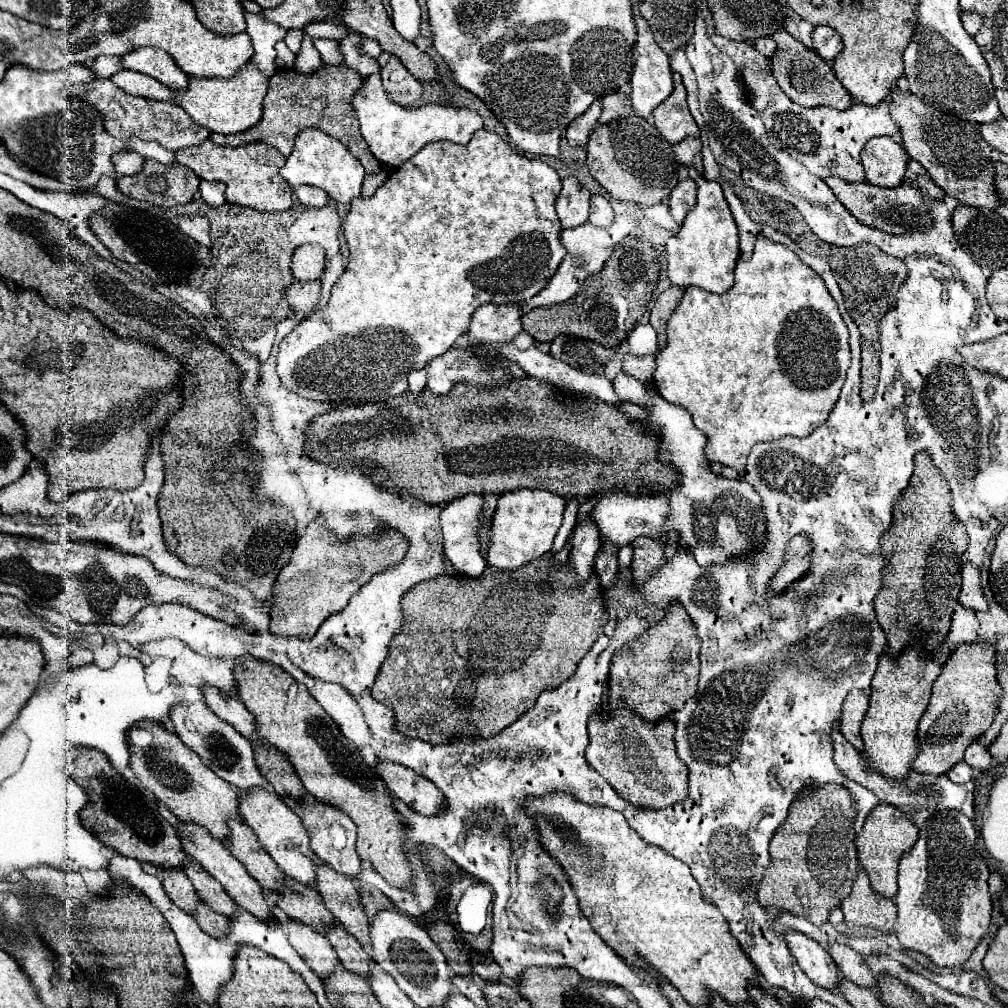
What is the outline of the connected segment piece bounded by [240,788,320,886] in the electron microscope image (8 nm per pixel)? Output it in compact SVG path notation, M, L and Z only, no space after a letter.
M266 788L240 792L240 816L256 832L260 846L274 858L274 862L286 876L308 886L314 884L314 868L320 864L320 860L310 850L310 838L302 822L276 792L268 792Z

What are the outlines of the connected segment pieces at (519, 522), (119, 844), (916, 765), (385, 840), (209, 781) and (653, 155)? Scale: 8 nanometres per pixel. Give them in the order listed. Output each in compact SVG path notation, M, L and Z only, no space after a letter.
M516 490L502 494L492 518L492 544L486 554L488 566L498 570L516 570L522 564L550 552L556 530L562 524L564 506L566 500L548 490Z
M76 748L72 778L86 790L90 798L90 802L82 810L84 826L92 830L104 846L114 848L128 858L150 862L162 868L178 868L184 864L186 854L182 850L180 838L176 836L176 830L166 820L158 820L158 810L146 804L144 794L128 780L124 780L116 772L116 768L108 764L108 758L104 758L94 748Z
M988 642L960 644L942 674L934 682L930 704L918 724L918 756L910 768L920 774L940 776L946 774L954 764L964 760L966 748L978 740L992 724L998 712L998 700L1002 690L996 682L996 650Z
M246 654L234 668L238 698L246 704L256 720L256 730L262 740L282 750L304 788L318 800L342 808L358 826L358 854L372 862L374 870L380 872L392 886L406 888L412 872L402 852L404 828L398 812L392 806L390 792L384 782L368 768L358 752L336 728L336 722L308 696L304 684L292 680L276 664Z
M154 724L150 728L152 742L150 748L136 748L128 740L130 750L130 770L134 776L142 782L146 790L150 790L160 802L168 806L172 814L176 814L180 820L192 820L204 828L210 830L214 838L228 838L226 820L238 816L238 794L236 790L216 776L210 768L206 768L198 754L184 746L184 742L178 738L178 734L166 730L162 724Z
M636 114L596 126L590 134L586 150L590 174L616 200L658 204L668 200L672 188L678 184L672 144L668 144L668 140L664 140L648 120Z

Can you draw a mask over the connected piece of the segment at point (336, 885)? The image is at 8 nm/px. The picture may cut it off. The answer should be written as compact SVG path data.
M320 864L316 870L316 890L320 892L326 908L336 916L336 920L354 936L362 946L368 940L368 916L360 906L358 882L352 882L348 876L330 870L326 864Z

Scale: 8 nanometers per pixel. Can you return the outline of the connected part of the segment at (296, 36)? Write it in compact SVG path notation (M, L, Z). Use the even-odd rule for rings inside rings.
M290 30L290 32L288 32L288 36L284 38L286 46L288 46L288 48L290 48L294 54L298 54L298 50L300 50L302 36L304 36L304 30Z

